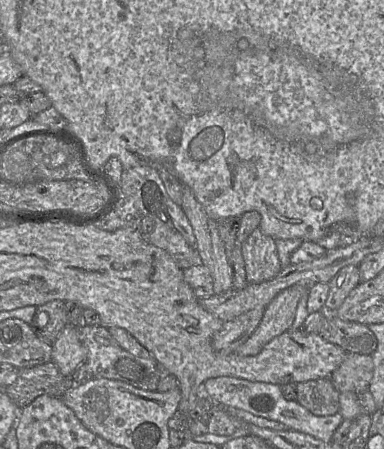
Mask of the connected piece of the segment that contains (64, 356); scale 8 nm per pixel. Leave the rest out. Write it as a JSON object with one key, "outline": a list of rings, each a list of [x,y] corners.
{"outline":[[[67,324],[53,343],[52,362],[60,372],[70,377],[86,360],[86,348],[80,340],[78,327]]]}

